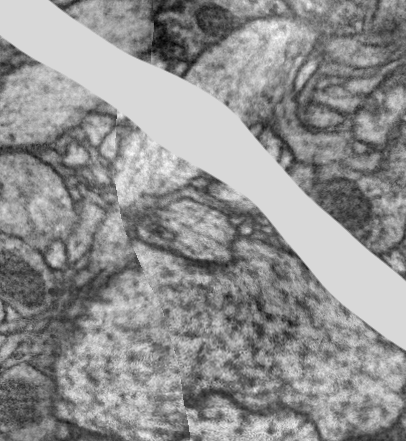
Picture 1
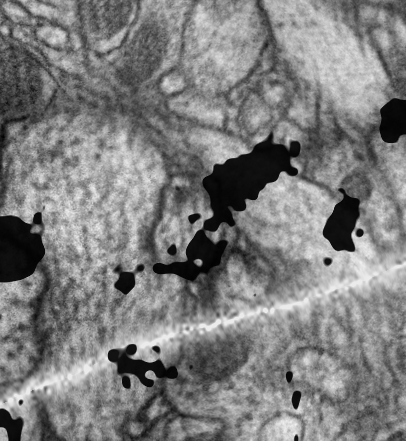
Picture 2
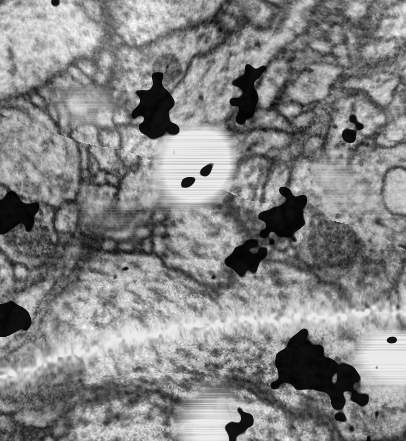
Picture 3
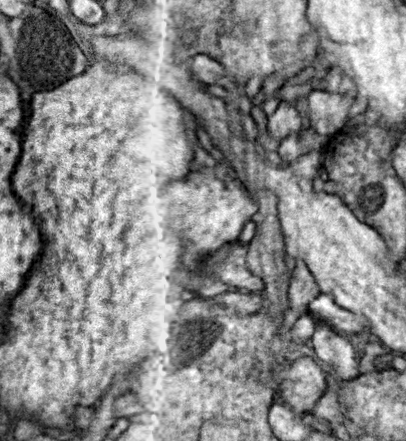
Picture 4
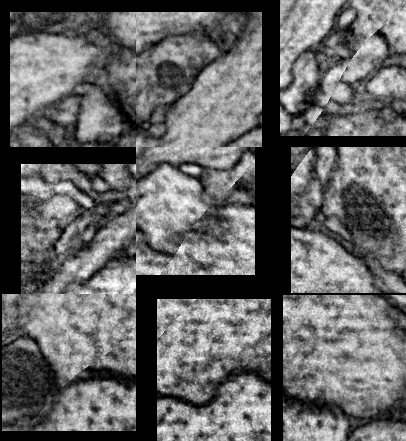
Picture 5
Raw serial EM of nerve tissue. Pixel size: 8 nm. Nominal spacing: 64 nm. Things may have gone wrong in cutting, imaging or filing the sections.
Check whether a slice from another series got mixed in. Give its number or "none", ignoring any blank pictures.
none

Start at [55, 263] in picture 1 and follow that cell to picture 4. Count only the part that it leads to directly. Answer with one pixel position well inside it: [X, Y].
[207, 70]

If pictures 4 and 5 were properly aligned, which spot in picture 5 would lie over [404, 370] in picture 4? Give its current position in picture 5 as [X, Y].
[353, 13]

